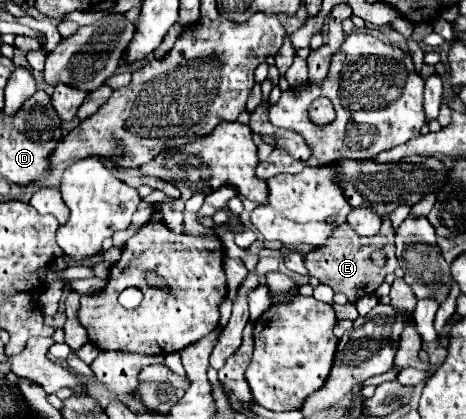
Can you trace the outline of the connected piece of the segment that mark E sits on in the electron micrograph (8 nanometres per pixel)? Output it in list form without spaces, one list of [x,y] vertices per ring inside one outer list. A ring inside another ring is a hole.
[[[344,223],[344,225],[338,225],[336,229],[334,229],[334,233],[328,237],[328,241],[326,241],[326,245],[322,245],[322,247],[318,247],[318,249],[314,249],[312,253],[308,253],[306,257],[304,257],[304,263],[306,263],[306,267],[308,267],[308,273],[310,273],[310,277],[316,277],[320,283],[324,283],[324,285],[328,285],[328,287],[332,287],[334,291],[340,291],[340,293],[344,293],[346,297],[348,297],[348,301],[350,303],[356,303],[358,299],[362,299],[362,297],[366,297],[366,295],[374,295],[374,291],[384,283],[384,277],[388,275],[388,273],[394,273],[394,269],[398,269],[398,259],[396,259],[396,255],[394,255],[394,244],[390,246],[390,251],[387,245],[382,247],[373,247],[368,245],[368,239],[360,239],[354,231],[352,231],[352,227],[348,225],[348,223]],[[381,249],[388,255],[388,263],[386,263],[386,267],[384,269],[380,269],[380,267],[376,267],[372,261],[370,261],[370,253],[372,251]]]

